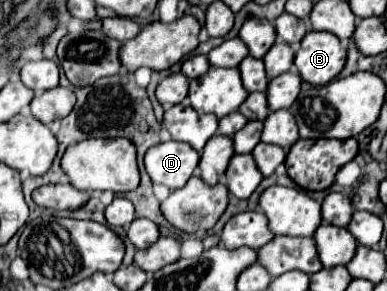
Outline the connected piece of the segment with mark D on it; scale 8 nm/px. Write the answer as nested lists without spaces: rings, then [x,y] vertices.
[[[168,141],[156,147],[150,147],[144,157],[146,171],[152,183],[160,183],[174,189],[180,189],[188,183],[194,169],[198,167],[200,153],[194,151],[188,143]]]

